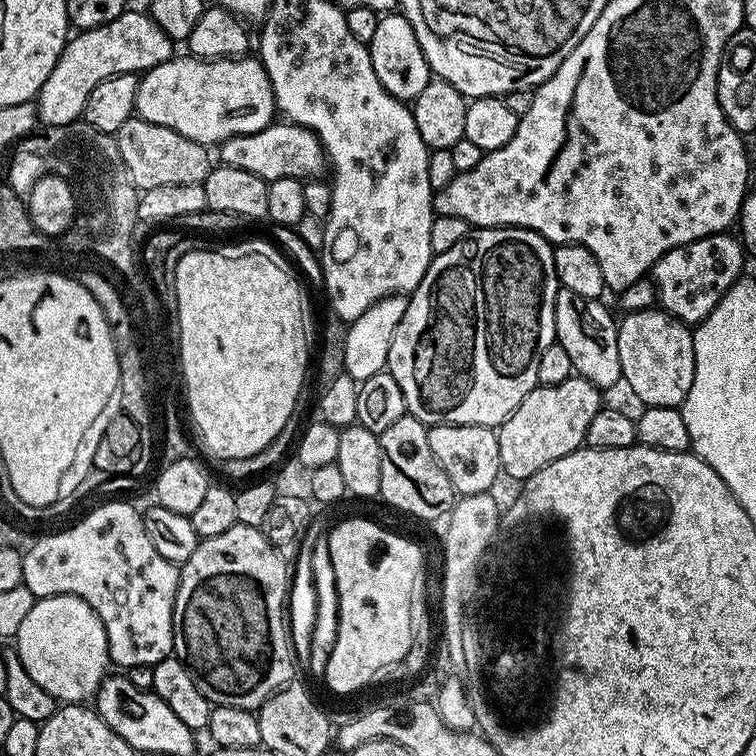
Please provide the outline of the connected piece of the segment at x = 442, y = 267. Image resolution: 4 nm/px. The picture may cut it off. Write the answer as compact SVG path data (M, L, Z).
M478 228L469 231L468 236L462 238L462 242L458 242L458 246L450 246L450 250L437 252L433 255L432 265L426 270L422 282L408 296L406 314L402 314L402 322L398 322L398 330L394 330L394 338L390 342L390 354L388 355L386 370L392 375L394 382L398 382L398 386L402 386L402 398L404 399L407 415L418 418L422 423L429 426L434 424L457 424L458 426L486 426L487 428L497 429L500 423L520 405L522 398L526 398L526 394L530 394L530 390L537 387L538 362L542 359L542 350L546 350L546 346L550 346L557 339L555 330L555 300L561 287L560 279L556 276L556 271L554 270L554 254L552 250L553 245L549 244L546 238L542 238L542 234L538 234L534 230L526 230L525 228Z

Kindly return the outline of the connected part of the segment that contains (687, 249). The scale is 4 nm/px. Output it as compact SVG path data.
M728 232L686 242L686 246L678 246L662 254L650 273L650 279L656 285L659 307L684 324L701 324L710 310L722 302L722 294L726 294L726 290L730 290L730 286L741 279L744 260L746 253L743 243Z

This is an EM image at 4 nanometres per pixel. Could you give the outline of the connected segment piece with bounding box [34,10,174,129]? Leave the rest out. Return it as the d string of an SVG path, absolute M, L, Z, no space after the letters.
M126 10L118 18L97 28L77 31L64 45L54 70L50 70L50 78L42 82L39 94L34 97L41 125L67 129L68 124L83 117L86 98L90 98L90 90L94 90L98 82L106 82L106 78L127 72L143 74L173 59L174 41L171 37L163 32L147 11L132 11Z

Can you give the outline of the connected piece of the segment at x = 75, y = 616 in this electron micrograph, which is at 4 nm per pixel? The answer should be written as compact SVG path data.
M46 596L37 599L34 610L30 610L22 626L18 626L14 647L26 674L30 674L30 678L34 678L34 682L38 682L38 686L42 686L42 690L49 692L57 702L78 704L91 701L110 672L108 639L102 618L98 618L92 607L77 596Z

